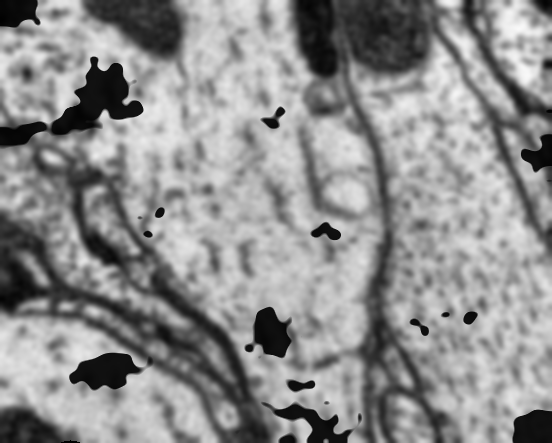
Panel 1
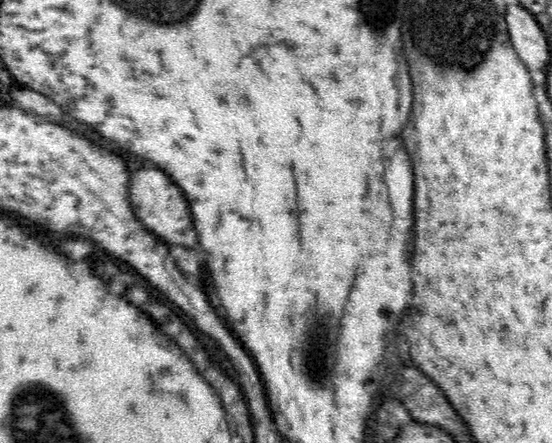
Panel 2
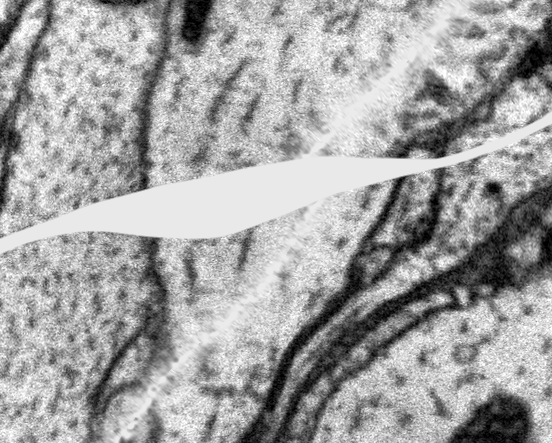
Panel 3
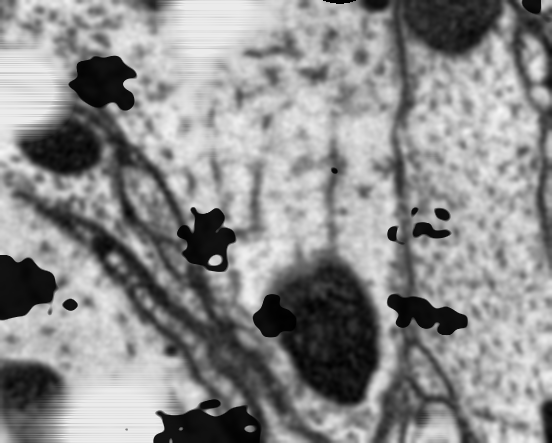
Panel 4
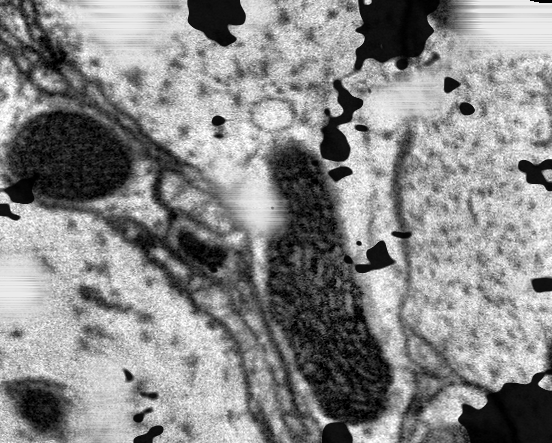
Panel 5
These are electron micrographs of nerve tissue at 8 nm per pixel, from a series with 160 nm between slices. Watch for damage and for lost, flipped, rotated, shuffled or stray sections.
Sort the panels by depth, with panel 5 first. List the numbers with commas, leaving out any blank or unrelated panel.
5, 4, 2, 3, 1

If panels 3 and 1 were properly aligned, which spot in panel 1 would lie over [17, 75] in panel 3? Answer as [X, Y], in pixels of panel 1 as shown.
[505, 125]

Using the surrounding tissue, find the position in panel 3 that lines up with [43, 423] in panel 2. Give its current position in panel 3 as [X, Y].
[504, 420]

